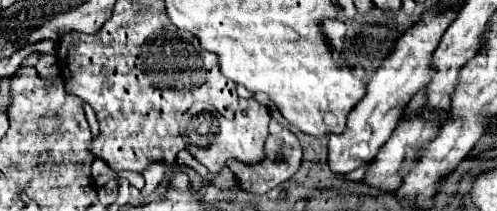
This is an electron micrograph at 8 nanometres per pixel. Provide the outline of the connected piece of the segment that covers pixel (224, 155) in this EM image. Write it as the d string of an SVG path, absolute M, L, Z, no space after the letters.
M250 97L250 99L240 99L238 103L240 107L236 109L236 117L232 121L222 121L220 125L216 125L214 135L210 137L210 127L202 127L198 133L200 139L194 139L196 143L200 143L200 147L196 147L196 151L190 151L202 165L208 167L210 173L218 173L224 163L228 159L238 159L238 161L246 161L246 163L256 163L264 157L264 141L268 137L268 123L270 123L270 113L268 107L262 105L258 99Z

